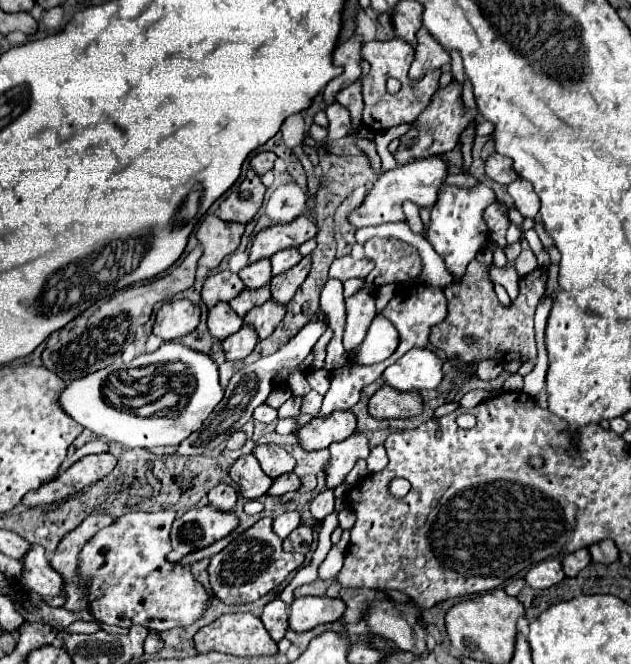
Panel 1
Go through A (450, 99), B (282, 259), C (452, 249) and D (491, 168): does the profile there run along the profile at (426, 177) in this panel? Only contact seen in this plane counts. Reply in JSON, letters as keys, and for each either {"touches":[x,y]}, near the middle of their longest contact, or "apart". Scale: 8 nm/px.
{"A":{"touches":[420,158]},"B":"apart","C":{"touches":[437,197]},"D":"apart"}

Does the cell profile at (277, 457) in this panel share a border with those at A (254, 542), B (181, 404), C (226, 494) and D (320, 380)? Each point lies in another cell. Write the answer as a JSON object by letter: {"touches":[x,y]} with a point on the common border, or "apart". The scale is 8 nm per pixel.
{"A":"apart","B":"apart","C":"apart","D":"apart"}

